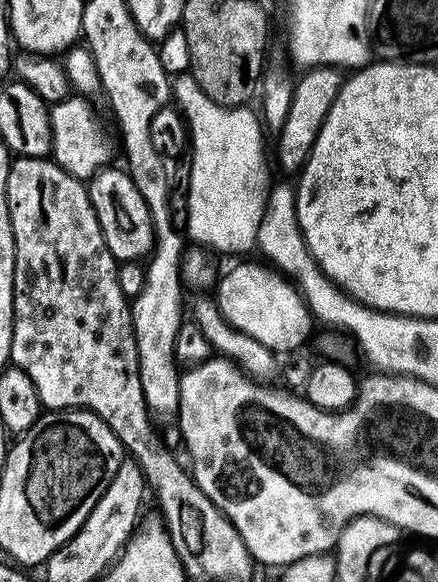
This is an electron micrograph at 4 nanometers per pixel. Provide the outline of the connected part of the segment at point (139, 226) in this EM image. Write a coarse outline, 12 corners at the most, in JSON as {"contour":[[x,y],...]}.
{"contour":[[123,169],[87,183],[106,248],[117,263],[147,259],[151,212]]}

